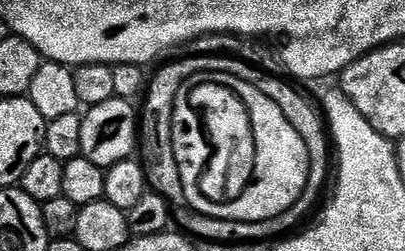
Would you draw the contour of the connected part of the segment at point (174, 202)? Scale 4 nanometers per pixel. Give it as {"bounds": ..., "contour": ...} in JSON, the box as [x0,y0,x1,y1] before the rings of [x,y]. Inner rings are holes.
{"bounds":[138,73,186,208],"contour":[[[153,73],[146,87],[146,93],[142,98],[144,110],[142,106],[138,114],[138,154],[142,159],[144,174],[148,178],[148,185],[155,193],[163,196],[168,203],[176,208],[185,205],[182,176],[178,168],[178,160],[172,153],[174,108],[176,107],[176,97],[182,88],[182,84],[186,84],[186,80],[176,78],[176,86],[164,86],[164,82],[160,82],[160,77]]]}

